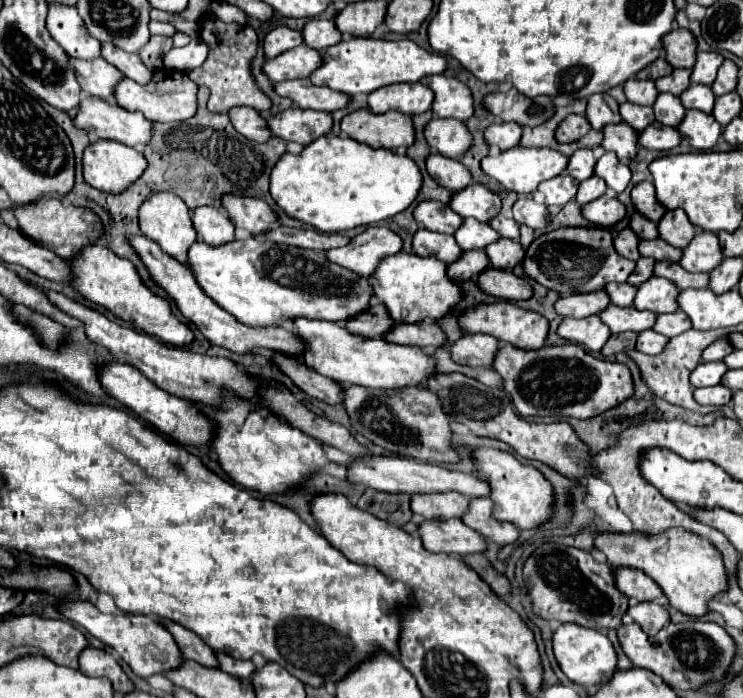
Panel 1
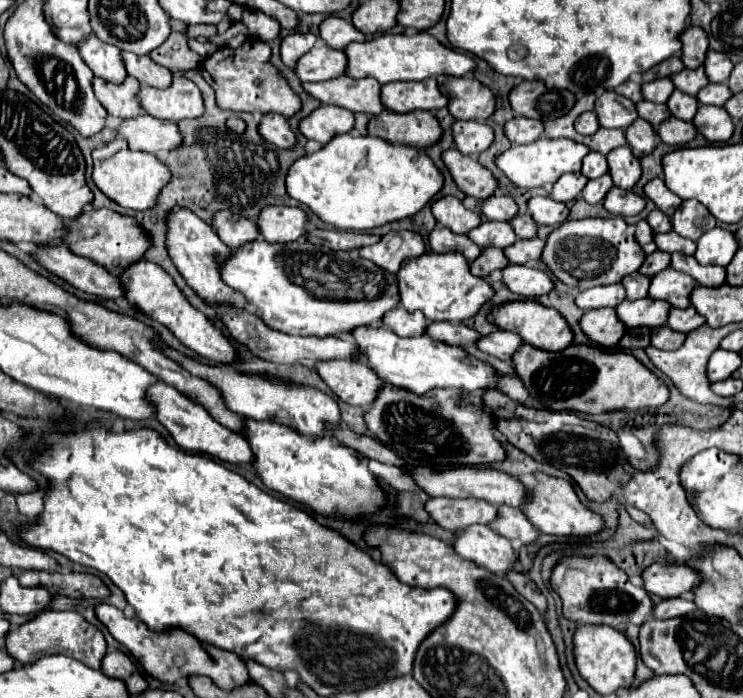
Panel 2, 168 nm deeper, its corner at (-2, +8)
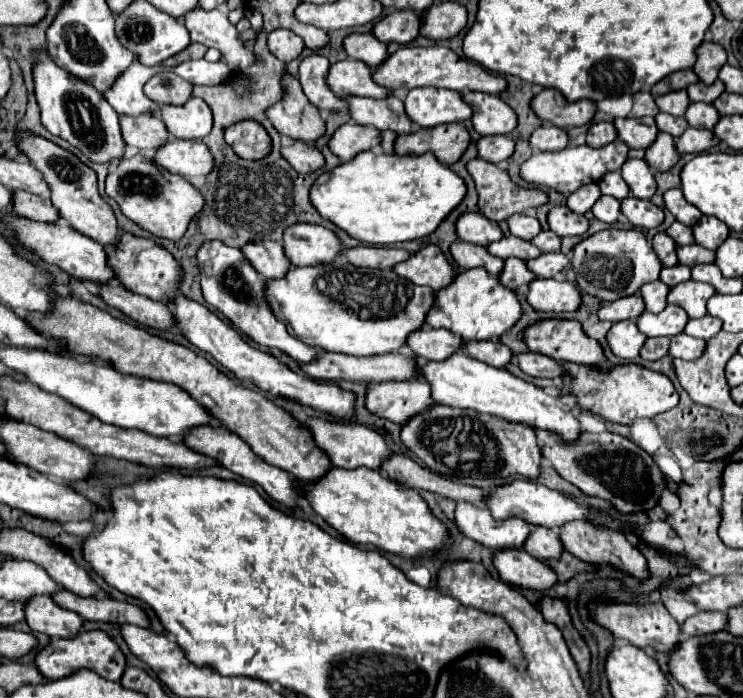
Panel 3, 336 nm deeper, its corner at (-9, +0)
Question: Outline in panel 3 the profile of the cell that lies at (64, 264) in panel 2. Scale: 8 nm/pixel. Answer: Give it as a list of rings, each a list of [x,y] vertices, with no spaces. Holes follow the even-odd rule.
[[[106,282],[106,284],[96,284],[100,288],[100,298],[124,312],[128,318],[132,318],[138,324],[146,324],[152,328],[170,328],[174,326],[172,312],[164,302],[150,300],[146,296],[138,296],[134,292],[128,292],[120,282]]]

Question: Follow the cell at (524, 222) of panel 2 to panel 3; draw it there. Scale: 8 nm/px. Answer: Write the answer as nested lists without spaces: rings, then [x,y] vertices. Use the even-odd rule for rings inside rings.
[[[542,230],[536,238],[530,240],[534,246],[538,246],[542,252],[558,252],[560,250],[560,236],[556,236],[550,230]]]

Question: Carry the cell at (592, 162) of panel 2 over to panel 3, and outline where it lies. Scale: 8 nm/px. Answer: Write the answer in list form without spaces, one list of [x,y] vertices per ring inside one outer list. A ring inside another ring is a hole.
[[[606,172],[606,176],[602,176],[598,180],[598,186],[600,186],[602,194],[610,194],[610,196],[614,196],[618,200],[622,200],[622,198],[626,198],[630,194],[626,182],[620,176],[620,172]]]

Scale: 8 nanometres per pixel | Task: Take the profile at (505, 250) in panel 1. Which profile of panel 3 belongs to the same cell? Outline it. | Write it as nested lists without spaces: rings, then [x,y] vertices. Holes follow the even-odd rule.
[[[546,252],[538,258],[526,260],[526,266],[530,272],[534,272],[538,278],[554,278],[562,268],[568,266],[568,256],[562,252]]]

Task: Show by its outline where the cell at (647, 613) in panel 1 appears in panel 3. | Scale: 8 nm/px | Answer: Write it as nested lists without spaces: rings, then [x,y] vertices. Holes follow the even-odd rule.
[[[698,612],[684,620],[680,626],[684,636],[702,636],[706,632],[718,632],[726,628],[726,614],[722,612]]]

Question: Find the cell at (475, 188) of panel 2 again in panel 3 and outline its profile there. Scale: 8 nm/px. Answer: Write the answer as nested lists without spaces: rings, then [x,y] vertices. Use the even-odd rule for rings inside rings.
[[[474,158],[466,164],[466,170],[468,174],[472,176],[474,184],[476,184],[476,192],[478,192],[478,208],[480,212],[494,220],[494,222],[500,222],[500,220],[506,220],[508,216],[516,214],[516,212],[526,212],[526,210],[532,210],[532,208],[538,208],[542,204],[548,202],[546,194],[538,188],[522,188],[522,186],[516,186],[508,172],[498,168],[496,164],[490,164],[486,160],[480,160],[480,158]]]

